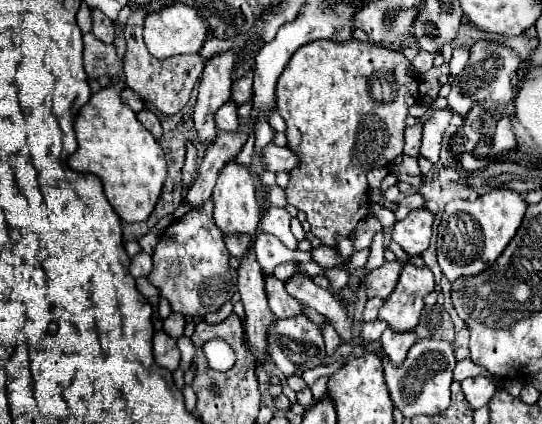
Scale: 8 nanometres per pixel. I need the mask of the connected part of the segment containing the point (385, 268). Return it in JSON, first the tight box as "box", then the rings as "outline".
{"box":[365,261,403,299],"outline":[[[393,261],[393,263],[383,263],[379,269],[371,271],[367,275],[367,281],[365,281],[367,297],[387,299],[393,293],[395,285],[397,285],[401,269],[403,269],[403,263],[401,261]]]}

